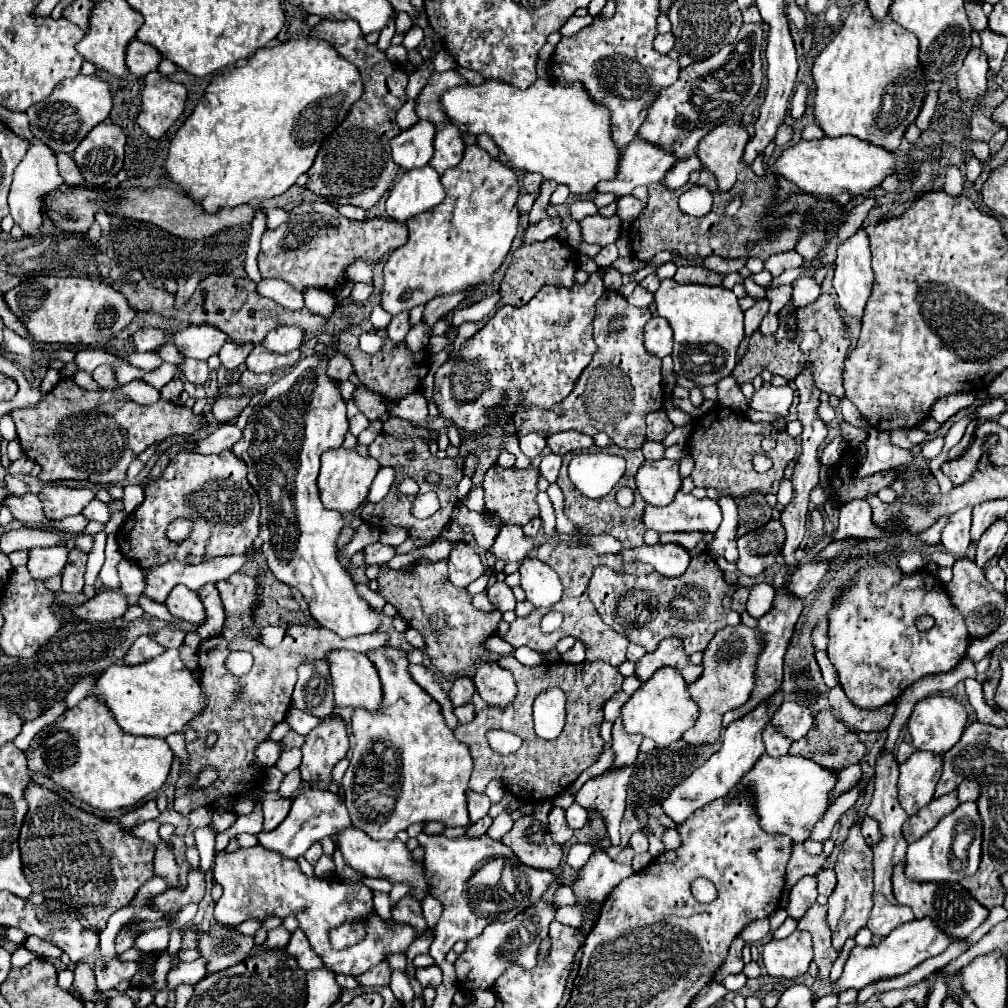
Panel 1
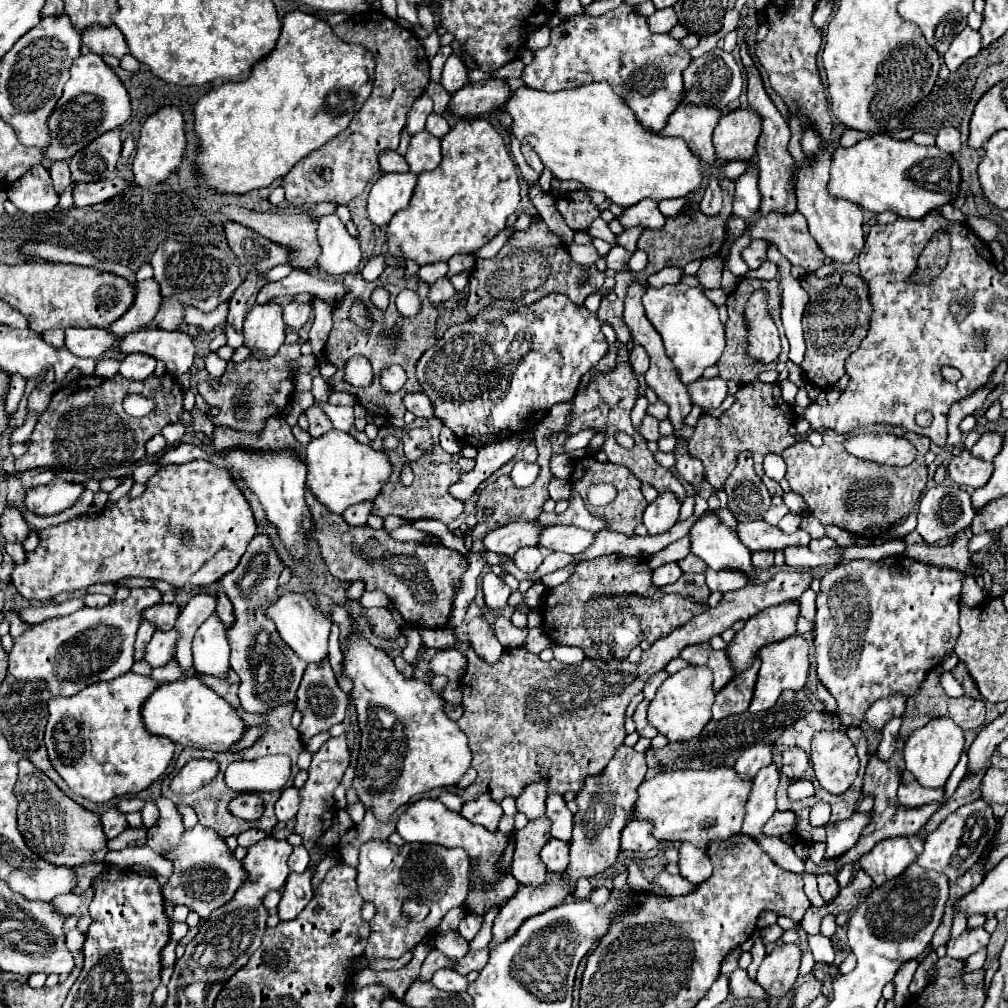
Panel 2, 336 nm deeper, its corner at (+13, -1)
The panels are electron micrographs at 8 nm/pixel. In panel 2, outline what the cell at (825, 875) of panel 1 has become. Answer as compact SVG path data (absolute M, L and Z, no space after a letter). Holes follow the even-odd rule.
M821 874L821 876L817 876L817 880L819 880L819 892L821 892L821 896L827 902L831 902L839 894L837 878L833 874Z

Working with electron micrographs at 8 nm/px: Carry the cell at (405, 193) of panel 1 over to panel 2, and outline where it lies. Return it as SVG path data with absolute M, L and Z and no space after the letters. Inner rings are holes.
M383 174L371 188L367 198L367 214L375 226L387 226L395 212L409 206L417 176L405 174Z

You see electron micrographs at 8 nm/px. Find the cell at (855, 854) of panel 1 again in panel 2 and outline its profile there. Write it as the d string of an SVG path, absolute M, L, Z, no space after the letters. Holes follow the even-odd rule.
M783 944L767 954L757 970L757 982L769 996L787 996L799 976L801 950L793 944Z

